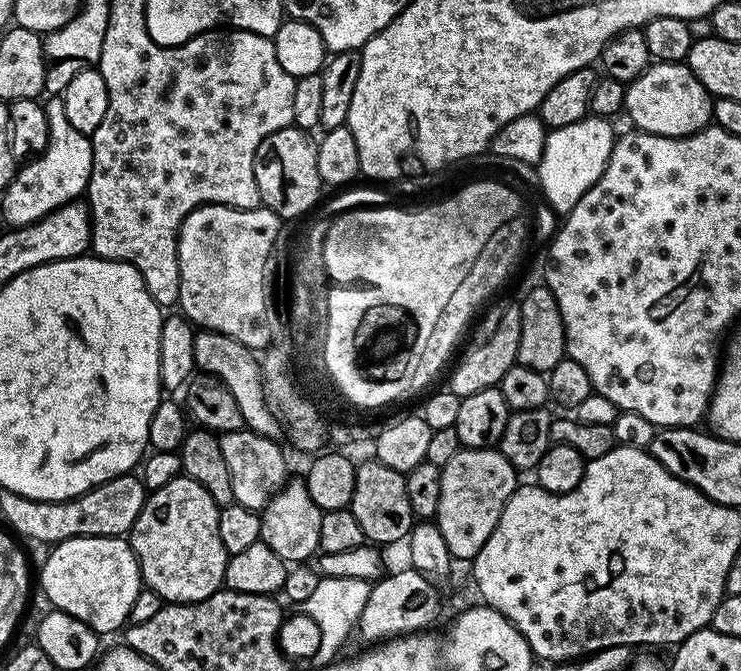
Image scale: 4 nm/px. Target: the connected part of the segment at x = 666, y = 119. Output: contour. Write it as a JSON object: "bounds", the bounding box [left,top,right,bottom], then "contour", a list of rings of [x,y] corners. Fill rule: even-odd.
{"bounds":[630,63,716,140],"contour":[[[657,63],[640,82],[630,89],[631,115],[651,132],[671,136],[673,140],[685,140],[688,136],[700,136],[713,131],[716,122],[715,92],[702,82],[699,74],[688,64]]]}

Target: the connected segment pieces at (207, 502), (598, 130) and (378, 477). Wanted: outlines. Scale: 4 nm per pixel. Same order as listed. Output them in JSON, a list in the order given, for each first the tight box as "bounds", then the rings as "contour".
[{"bounds":[130,475,230,604],"contour":[[[185,475],[166,486],[149,491],[146,502],[142,502],[142,510],[138,510],[138,518],[130,533],[130,543],[140,556],[143,583],[154,590],[161,601],[169,604],[194,602],[224,584],[224,571],[230,553],[218,531],[219,513],[220,505],[214,502],[214,498],[210,498],[210,494],[206,494],[206,490],[198,486],[198,482]]]},{"bounds":[539,118,613,214],"contour":[[[593,118],[577,124],[561,124],[552,133],[550,148],[539,169],[548,196],[564,214],[582,198],[582,194],[598,178],[612,149],[613,129],[605,121]]]},{"bounds":[350,462,417,545],"contour":[[[375,462],[367,463],[359,465],[358,490],[350,511],[354,518],[358,518],[358,526],[367,543],[403,545],[417,518],[414,506],[410,506],[410,490],[405,473],[386,470],[386,466]]]}]

